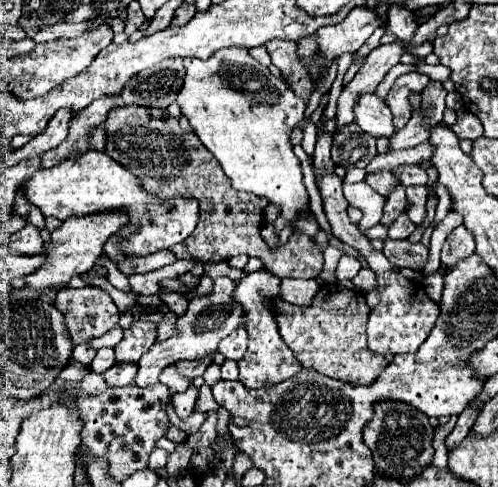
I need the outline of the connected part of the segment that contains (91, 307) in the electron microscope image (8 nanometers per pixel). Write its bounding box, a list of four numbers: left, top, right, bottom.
[55,286,119,344]

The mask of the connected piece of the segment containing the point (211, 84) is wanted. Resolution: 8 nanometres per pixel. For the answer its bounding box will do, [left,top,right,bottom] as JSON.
[177,46,309,220]

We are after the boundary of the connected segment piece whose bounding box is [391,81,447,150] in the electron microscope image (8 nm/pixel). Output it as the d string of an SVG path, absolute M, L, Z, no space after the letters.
M430 81L428 86L421 92L421 108L412 111L411 120L405 128L401 128L391 138L391 150L405 150L413 148L417 144L426 142L429 138L429 130L439 126L443 122L443 113L446 109L442 83Z

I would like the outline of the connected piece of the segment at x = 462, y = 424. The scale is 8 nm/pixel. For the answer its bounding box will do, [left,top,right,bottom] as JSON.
[447,406,481,450]

